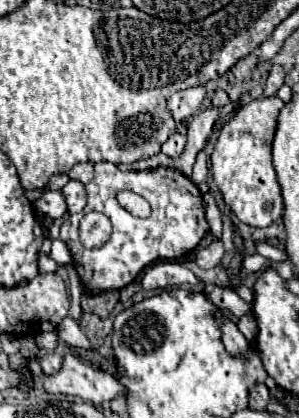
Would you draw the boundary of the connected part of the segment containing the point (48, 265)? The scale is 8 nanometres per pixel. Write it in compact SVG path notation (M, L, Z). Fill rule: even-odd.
M39 254L39 272L45 274L45 272L57 272L61 268L61 264L57 264L51 256L45 256L45 254Z

